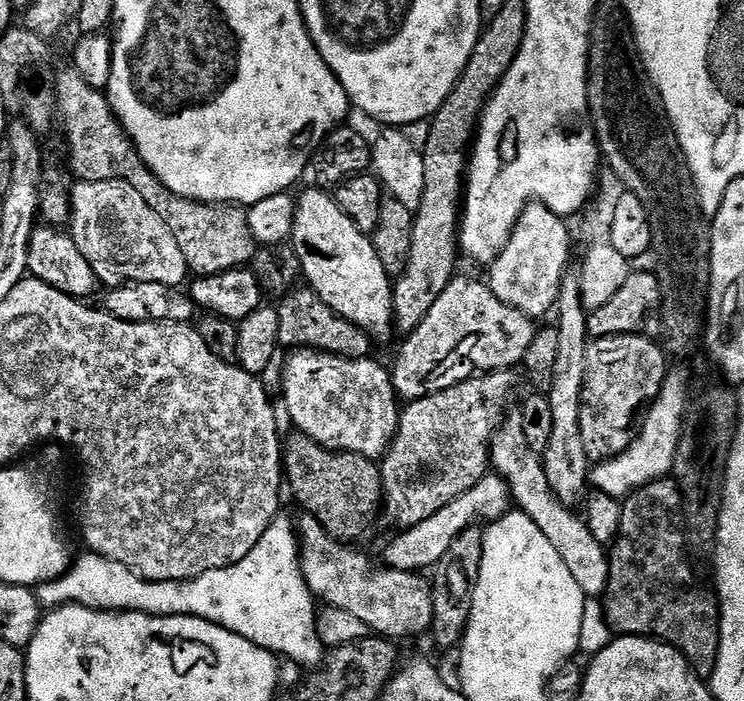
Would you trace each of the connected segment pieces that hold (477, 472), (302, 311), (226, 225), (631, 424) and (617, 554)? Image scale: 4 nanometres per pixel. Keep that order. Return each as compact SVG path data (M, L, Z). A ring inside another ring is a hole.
M512 370L477 374L471 380L464 380L438 394L411 401L401 411L400 428L380 464L380 478L386 489L388 520L397 524L397 529L413 528L418 526L418 522L426 522L426 518L438 514L442 506L450 506L450 502L469 492L483 476L489 475L490 445L502 421L509 415L508 403L512 400L516 374Z
M307 286L297 287L279 301L276 313L280 319L280 343L288 350L299 350L301 348L316 348L320 352L333 352L335 356L345 356L351 360L366 360L373 355L372 337L354 322L342 318L318 294Z
M72 70L69 71L68 76L68 160L72 163L71 175L75 177L77 181L85 180L86 182L102 182L103 180L121 180L126 182L130 186L134 186L134 190L138 190L138 194L142 194L142 199L146 201L150 206L150 210L154 210L154 214L158 214L158 218L162 218L162 222L166 222L166 226L170 226L170 234L174 234L174 239L178 242L178 247L182 250L182 258L186 258L189 269L196 276L213 276L214 274L222 274L223 272L230 271L232 269L243 268L251 265L252 259L255 258L258 251L258 245L254 234L250 232L250 226L248 225L248 213L243 207L233 206L231 204L203 204L197 200L187 200L182 198L178 194L174 194L168 189L161 180L154 175L152 171L146 166L146 162L138 154L138 150L132 145L132 139L124 133L124 128L120 124L120 119L114 114L114 110L110 106L107 95L101 89L90 87L83 78L80 77L80 73Z
M607 336L601 340L593 339L589 343L580 415L582 446L586 446L589 461L612 460L639 438L640 432L644 429L644 419L656 403L664 380L670 371L669 357L665 349L661 345L660 349L656 343L655 339L647 336Z
M675 479L655 480L639 488L623 501L621 528L610 548L609 582L602 597L605 618L616 634L646 636L677 648L701 678L711 677L718 662L720 645L720 606L717 597L700 585L692 564L688 561L690 545L684 523L684 496Z

